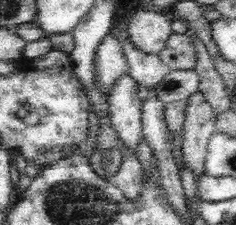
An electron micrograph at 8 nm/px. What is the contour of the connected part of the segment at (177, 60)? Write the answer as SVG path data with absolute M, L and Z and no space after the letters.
M172 33L158 55L170 71L192 70L196 62L193 42L186 33Z

